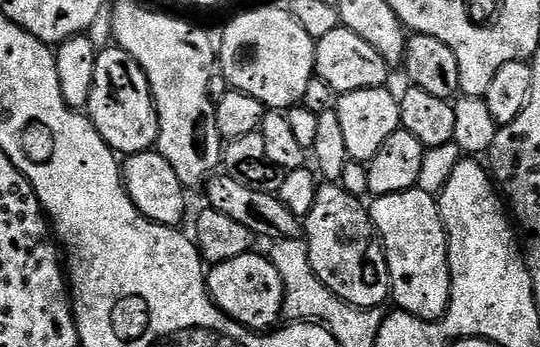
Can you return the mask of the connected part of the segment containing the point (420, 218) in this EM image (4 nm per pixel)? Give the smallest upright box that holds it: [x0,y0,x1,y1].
[369,189,451,322]

